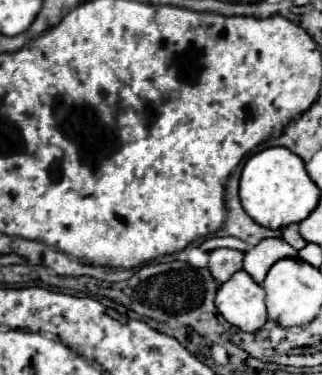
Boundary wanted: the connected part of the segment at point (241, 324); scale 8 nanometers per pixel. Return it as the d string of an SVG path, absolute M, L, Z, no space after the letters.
M238 271L216 291L216 309L234 327L258 331L266 321L264 289L246 273Z

